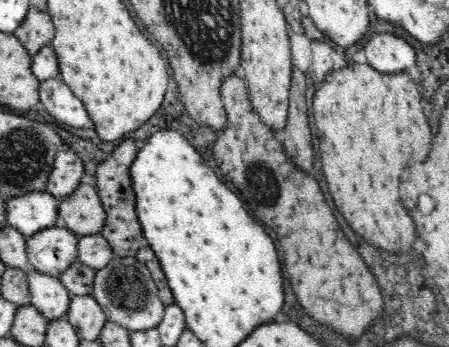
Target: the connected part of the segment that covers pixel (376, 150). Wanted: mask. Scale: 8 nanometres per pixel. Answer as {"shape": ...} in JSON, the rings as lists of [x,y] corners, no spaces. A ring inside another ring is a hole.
{"shape":[[[355,62],[340,69],[332,69],[326,73],[313,97],[313,117],[321,139],[319,153],[325,181],[329,185],[337,209],[345,215],[355,233],[359,233],[371,245],[393,253],[409,251],[417,235],[413,231],[413,219],[409,217],[399,197],[399,177],[405,167],[427,159],[433,137],[431,127],[427,125],[427,119],[423,115],[421,97],[413,78],[404,71],[384,74],[373,69],[368,63]]]}

